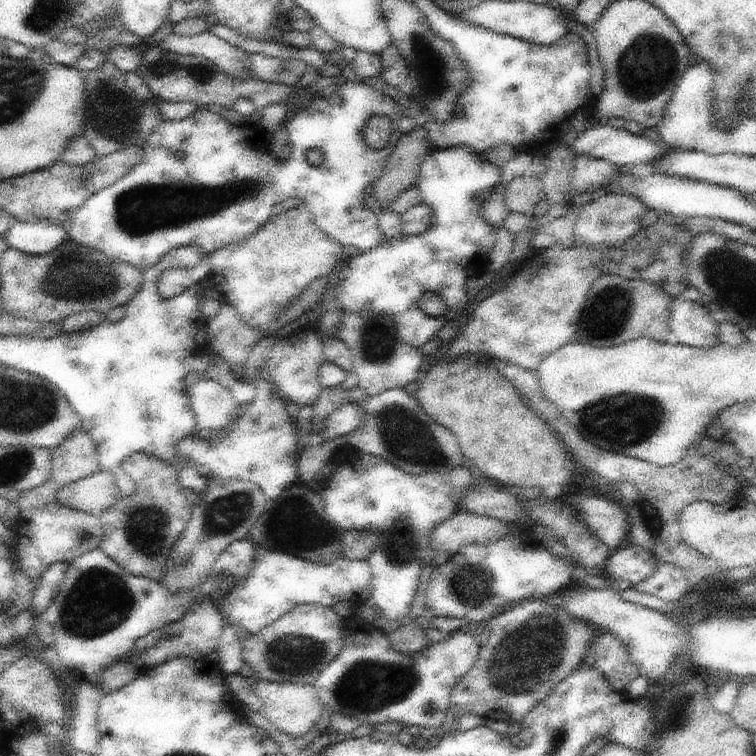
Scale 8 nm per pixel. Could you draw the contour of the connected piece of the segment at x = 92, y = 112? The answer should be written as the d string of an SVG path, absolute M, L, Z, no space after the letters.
M106 59L102 68L86 76L86 123L84 136L97 156L108 156L122 148L136 145L140 128L142 101L124 80L125 73Z

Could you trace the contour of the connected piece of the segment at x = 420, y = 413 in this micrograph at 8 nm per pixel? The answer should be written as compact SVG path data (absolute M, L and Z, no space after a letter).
M356 386L351 390L351 403L364 410L364 420L353 433L346 435L349 447L383 458L408 474L446 474L452 468L460 468L468 463L456 435L430 418L416 394L408 394L406 388L392 388L370 396Z

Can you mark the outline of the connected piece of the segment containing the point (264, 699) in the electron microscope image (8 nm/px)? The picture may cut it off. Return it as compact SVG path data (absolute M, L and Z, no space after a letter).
M257 679L254 691L260 697L261 703L264 706L263 713L270 719L270 722L278 730L284 732L284 734L290 734L295 739L298 736L308 734L313 728L317 728L316 724L320 721L322 712L328 708L320 700L315 685L280 684L278 682Z

